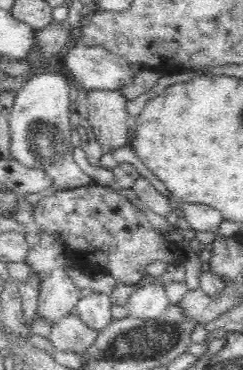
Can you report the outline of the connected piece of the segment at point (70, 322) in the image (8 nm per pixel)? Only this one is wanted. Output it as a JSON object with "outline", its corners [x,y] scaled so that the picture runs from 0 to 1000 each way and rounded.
{"outline":[[[300,846],[218,878],[198,914],[239,946],[333,957],[391,922],[399,900],[399,892],[350,881],[325,854]]]}

